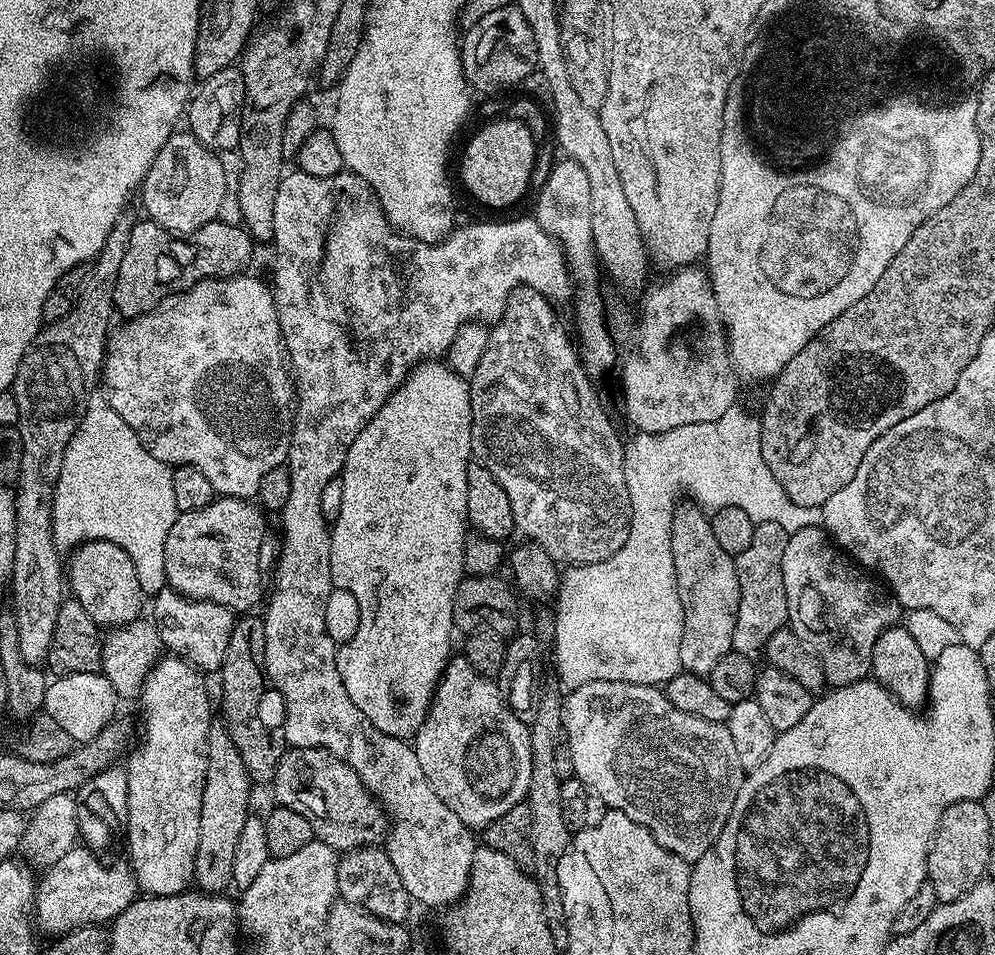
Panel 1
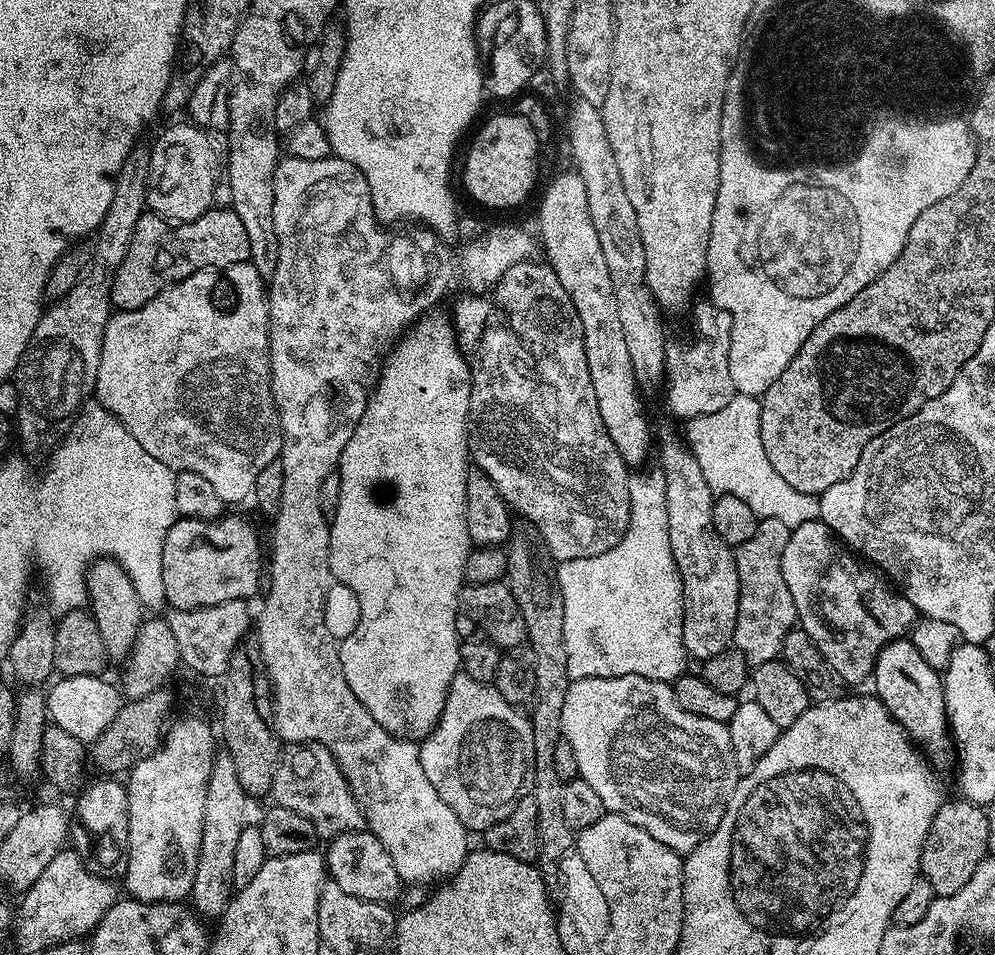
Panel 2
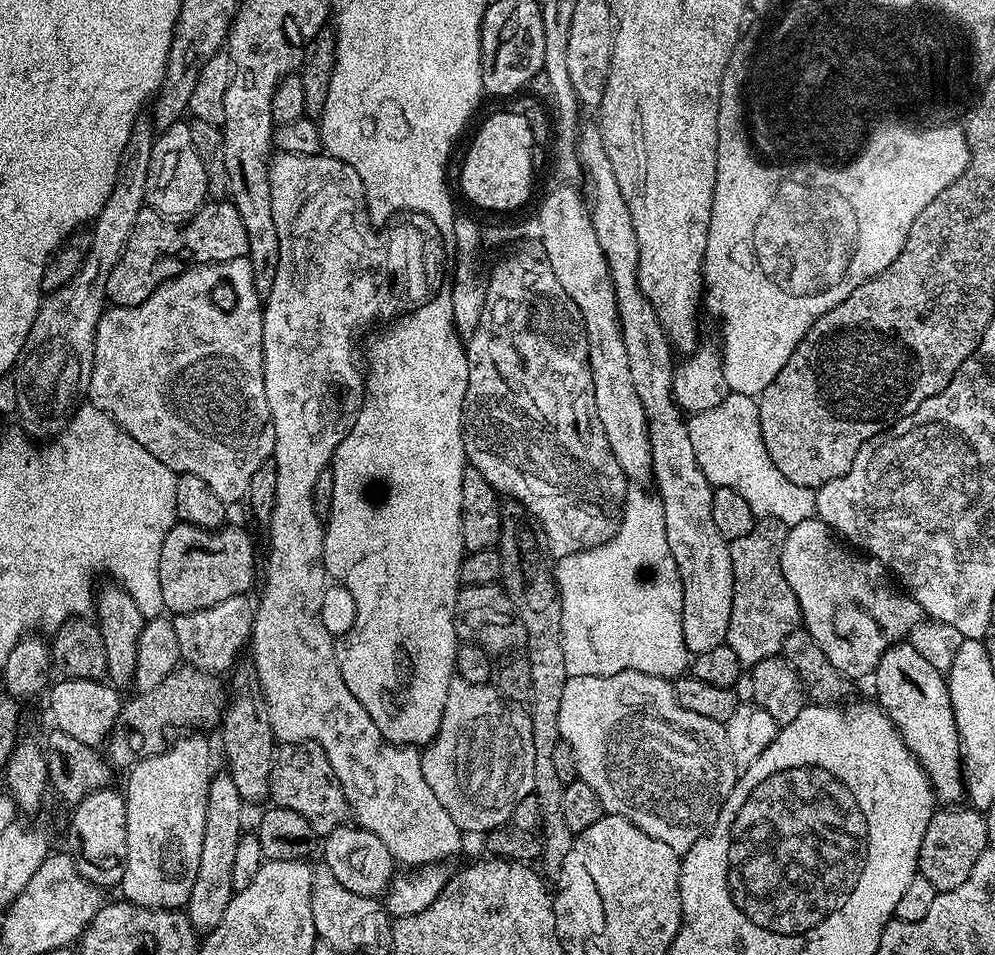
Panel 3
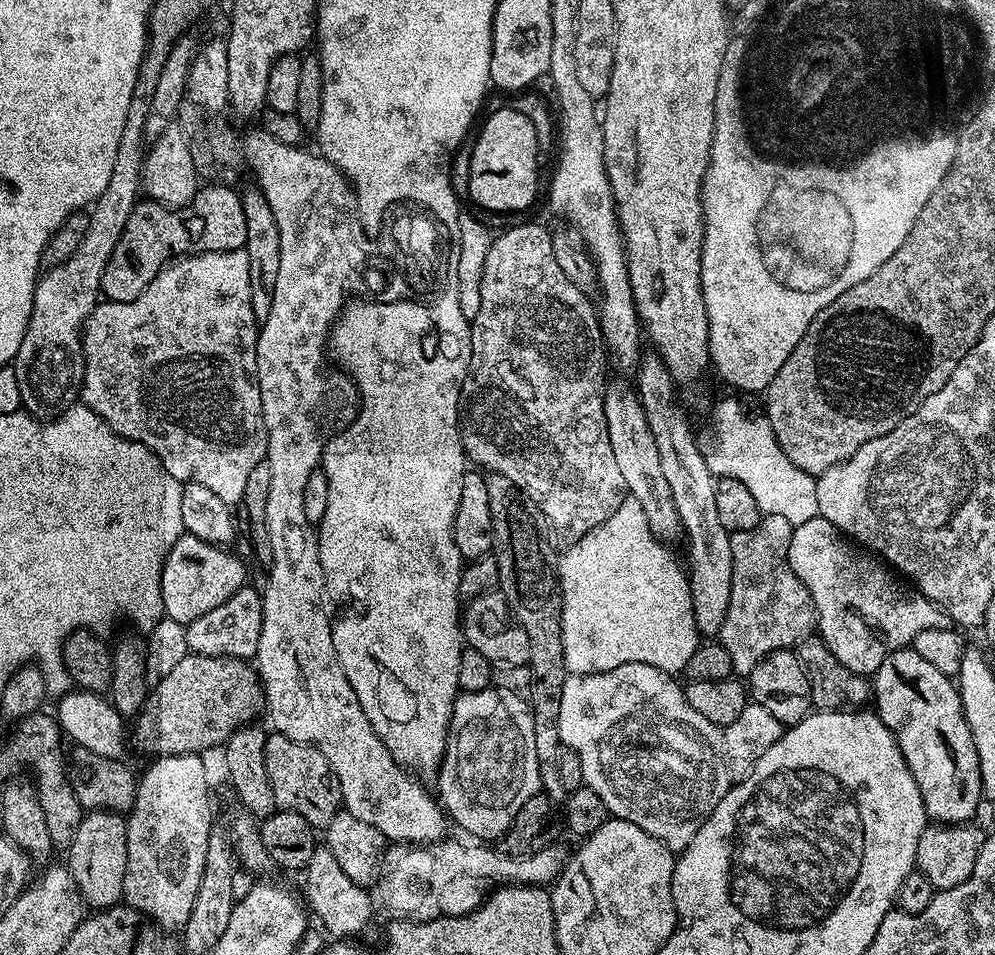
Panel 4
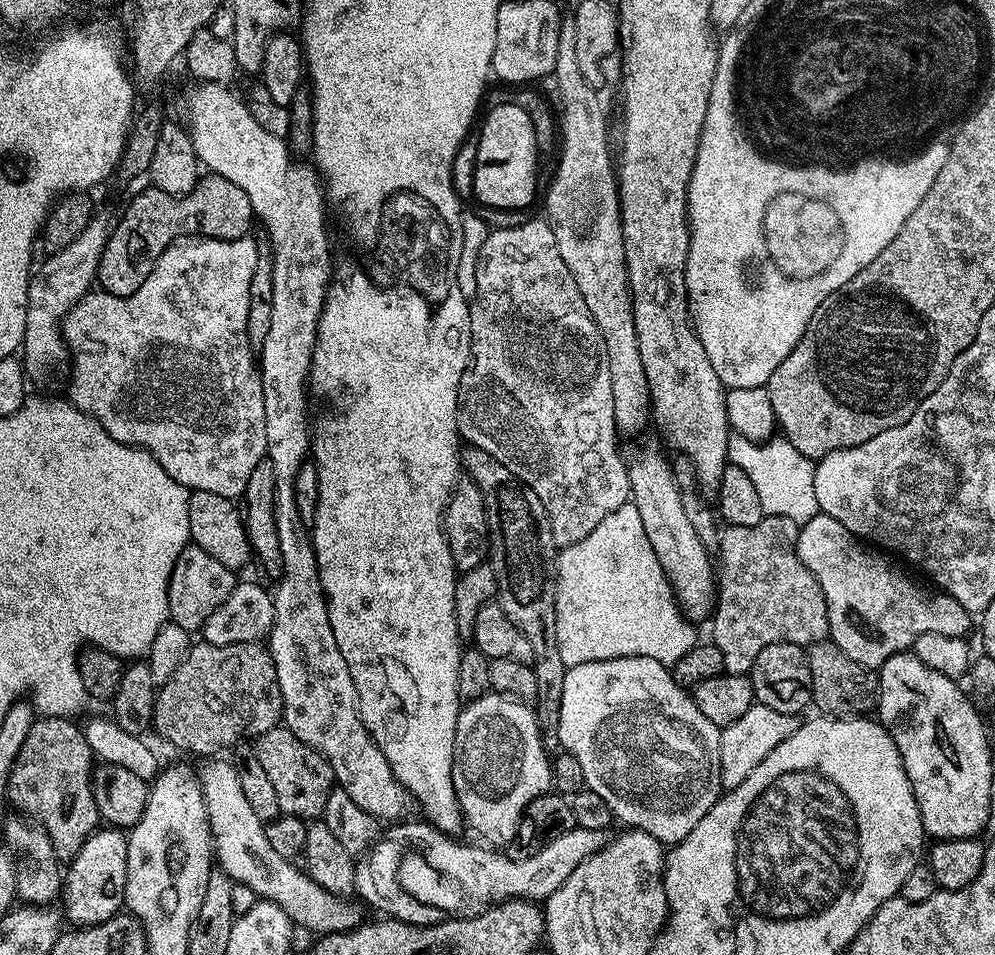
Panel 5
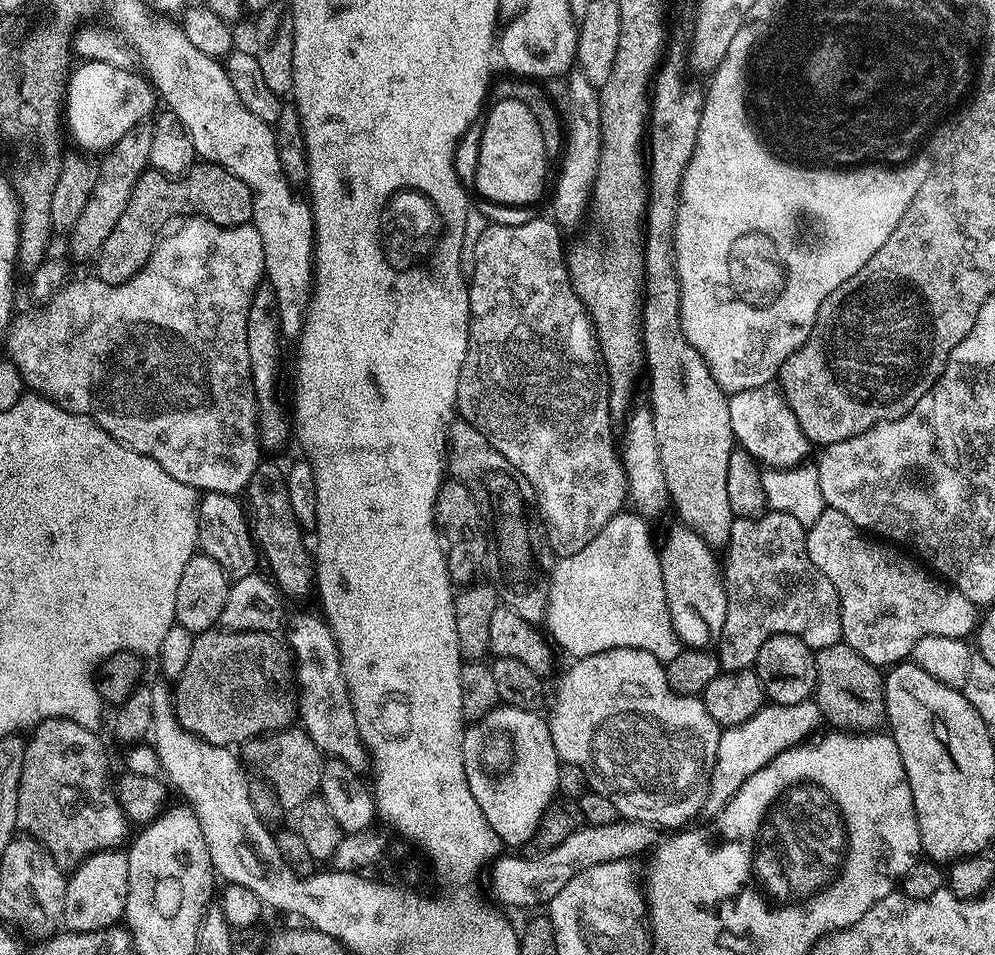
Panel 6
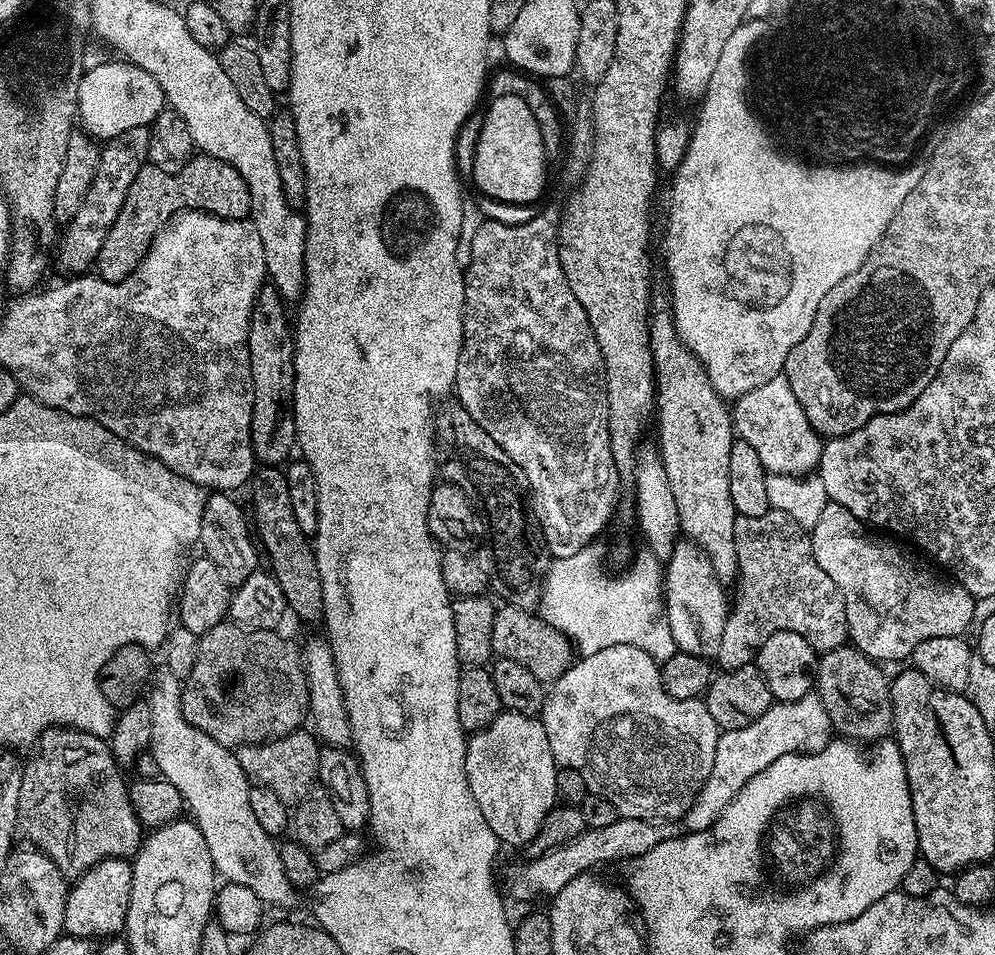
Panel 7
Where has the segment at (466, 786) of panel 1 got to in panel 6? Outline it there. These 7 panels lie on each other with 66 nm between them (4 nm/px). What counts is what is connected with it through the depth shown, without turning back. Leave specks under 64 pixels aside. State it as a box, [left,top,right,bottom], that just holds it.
[462,706,559,846]

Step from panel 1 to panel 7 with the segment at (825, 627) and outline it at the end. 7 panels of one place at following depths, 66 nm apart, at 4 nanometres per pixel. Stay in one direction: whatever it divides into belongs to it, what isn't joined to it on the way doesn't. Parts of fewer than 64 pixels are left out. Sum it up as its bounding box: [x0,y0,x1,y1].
[810,502,977,662]

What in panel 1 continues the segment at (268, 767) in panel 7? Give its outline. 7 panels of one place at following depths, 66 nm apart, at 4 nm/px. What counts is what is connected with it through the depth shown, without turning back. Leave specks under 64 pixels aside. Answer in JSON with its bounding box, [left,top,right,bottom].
[270,747,390,850]

